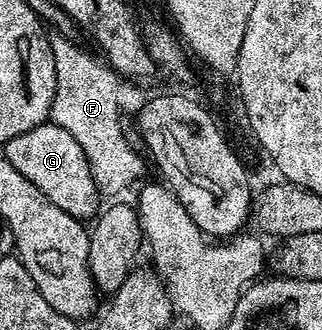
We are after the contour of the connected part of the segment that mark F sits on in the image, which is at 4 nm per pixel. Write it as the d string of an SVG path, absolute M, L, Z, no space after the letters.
M55 33L50 36L50 41L57 73L57 89L51 106L50 122L65 129L65 133L69 133L69 137L81 145L91 165L100 196L122 196L119 194L126 187L134 188L144 176L142 177L143 159L139 156L140 152L125 141L125 124L119 120L120 76L102 58L94 59L89 52L82 51L72 36Z

